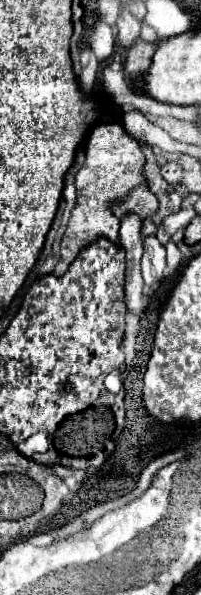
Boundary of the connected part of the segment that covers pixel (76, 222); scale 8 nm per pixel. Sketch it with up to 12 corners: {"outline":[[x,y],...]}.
{"outline":[[94,126],[53,274],[98,238],[118,244],[122,202],[146,184],[140,144]]}

